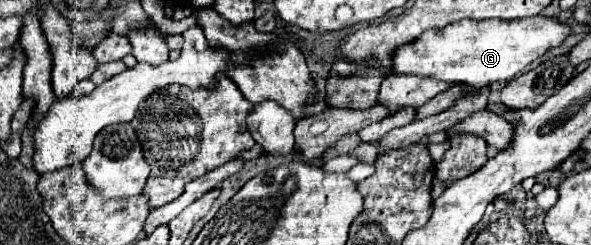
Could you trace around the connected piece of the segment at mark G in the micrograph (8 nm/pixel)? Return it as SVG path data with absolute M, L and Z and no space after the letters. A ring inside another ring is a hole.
M524 17L514 21L458 21L442 33L426 31L418 41L398 49L394 57L394 73L418 73L418 77L442 77L442 81L472 87L514 79L524 67L544 53L560 47L570 35L570 27L554 17Z

